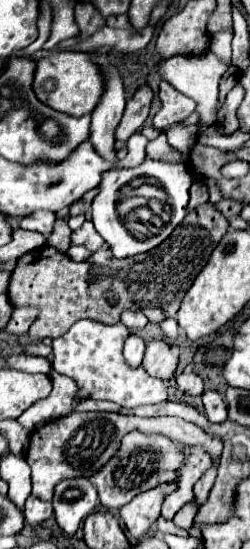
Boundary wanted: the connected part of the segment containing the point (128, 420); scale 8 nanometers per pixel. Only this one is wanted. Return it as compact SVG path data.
M116 412L72 413L72 415L66 415L66 417L60 417L60 419L54 419L54 421L46 423L44 427L36 429L30 435L30 445L28 445L28 451L26 451L26 461L32 469L32 493L38 495L38 499L50 501L58 481L74 479L74 477L92 477L96 471L100 471L110 461L114 451L118 451L122 437L126 433L134 431L134 429L140 429L147 434L159 433L170 437L170 439L176 439L178 443L200 445L202 449L206 449L214 457L214 465L194 485L194 501L190 505L182 507L182 511L178 511L178 515L174 517L174 523L180 529L192 529L194 515L196 515L196 505L204 503L210 487L214 485L216 467L218 467L218 459L220 459L220 453L222 453L222 439L218 439L214 435L208 435L200 427L196 427L194 423L188 423L188 421L178 419L178 417L162 416L146 419L146 417L136 417L136 415L118 415Z

